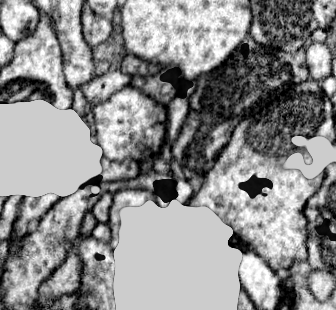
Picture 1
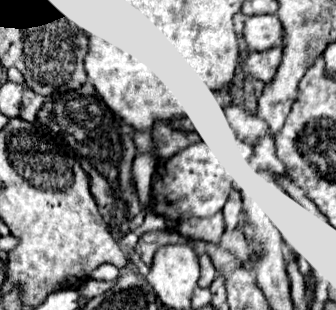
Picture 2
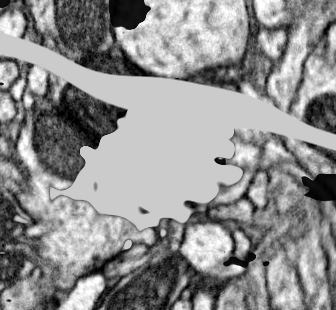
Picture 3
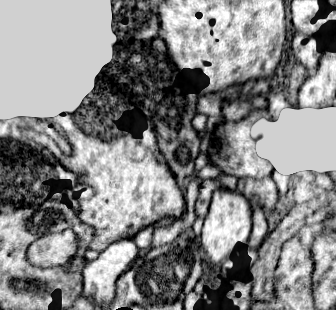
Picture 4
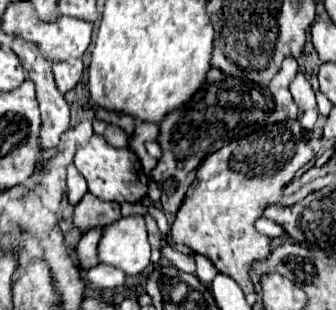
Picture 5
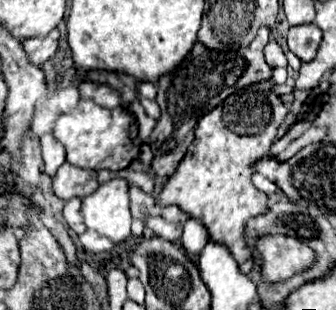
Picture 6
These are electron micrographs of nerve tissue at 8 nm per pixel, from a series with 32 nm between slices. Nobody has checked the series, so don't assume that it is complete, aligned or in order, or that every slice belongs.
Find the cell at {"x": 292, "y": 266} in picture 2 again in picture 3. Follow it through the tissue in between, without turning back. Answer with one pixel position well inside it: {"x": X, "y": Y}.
{"x": 335, "y": 262}

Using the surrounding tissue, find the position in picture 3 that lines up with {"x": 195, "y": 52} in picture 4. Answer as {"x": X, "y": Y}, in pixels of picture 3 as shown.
{"x": 152, "y": 50}

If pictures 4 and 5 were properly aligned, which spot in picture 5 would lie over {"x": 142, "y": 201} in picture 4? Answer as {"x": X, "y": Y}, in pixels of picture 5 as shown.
{"x": 207, "y": 231}

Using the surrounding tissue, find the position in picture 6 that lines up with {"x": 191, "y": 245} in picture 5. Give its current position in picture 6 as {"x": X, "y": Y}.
{"x": 184, "y": 206}

